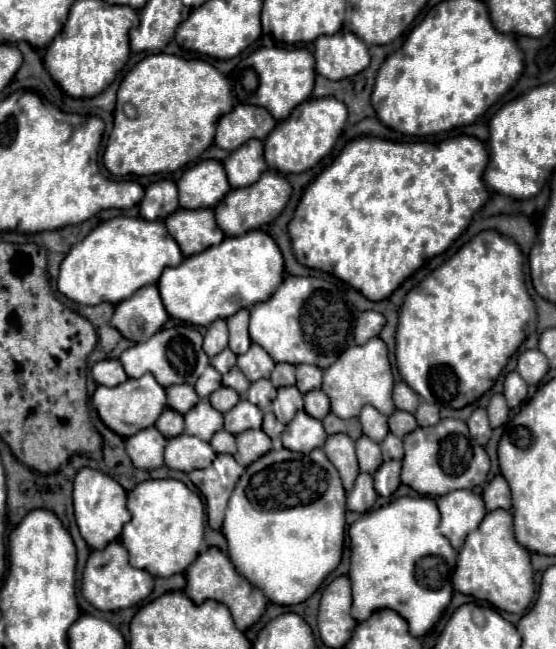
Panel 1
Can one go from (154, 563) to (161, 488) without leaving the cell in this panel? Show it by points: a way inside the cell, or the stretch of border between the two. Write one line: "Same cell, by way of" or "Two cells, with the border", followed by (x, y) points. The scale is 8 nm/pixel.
Same cell, by way of (152, 553), (175, 528)

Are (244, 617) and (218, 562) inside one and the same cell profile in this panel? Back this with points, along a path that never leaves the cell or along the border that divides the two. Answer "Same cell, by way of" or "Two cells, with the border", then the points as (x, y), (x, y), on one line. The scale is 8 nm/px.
Same cell, by way of (228, 590)

